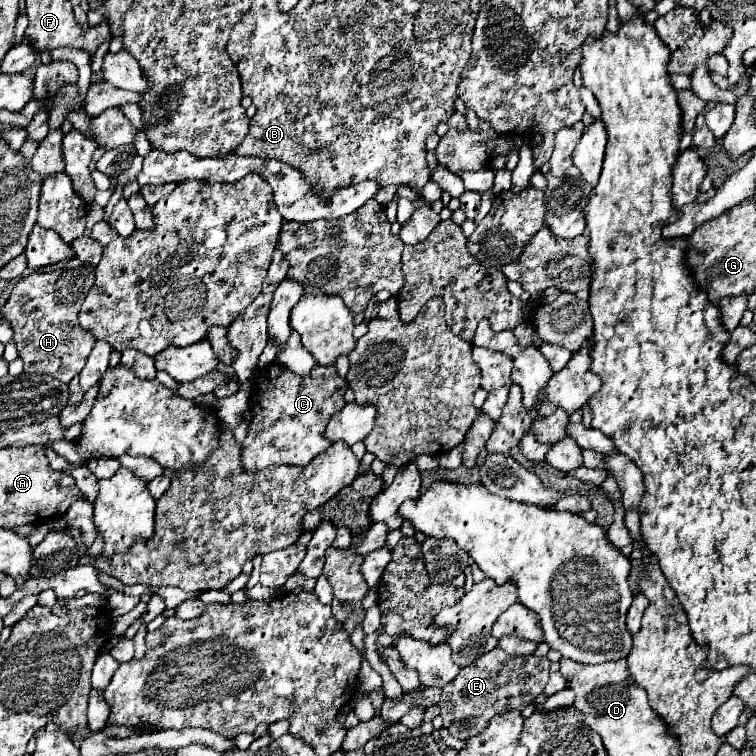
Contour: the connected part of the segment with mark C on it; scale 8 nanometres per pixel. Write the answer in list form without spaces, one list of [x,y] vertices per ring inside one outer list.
[[[269,364],[261,368],[261,376],[253,380],[253,418],[241,450],[243,470],[259,472],[273,464],[307,466],[315,456],[325,452],[331,442],[323,438],[323,430],[329,418],[345,406],[345,390],[347,380],[337,374],[335,366],[315,366],[309,376],[297,376],[281,364]]]

